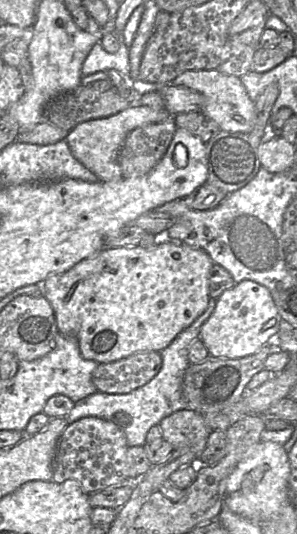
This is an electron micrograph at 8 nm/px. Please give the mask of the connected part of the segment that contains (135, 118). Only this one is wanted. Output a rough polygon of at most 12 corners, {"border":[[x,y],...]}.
{"border":[[138,105],[78,124],[66,141],[101,181],[122,178],[127,135],[173,116]]}

